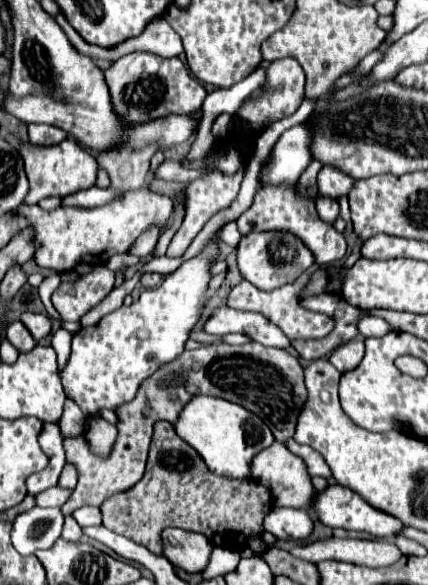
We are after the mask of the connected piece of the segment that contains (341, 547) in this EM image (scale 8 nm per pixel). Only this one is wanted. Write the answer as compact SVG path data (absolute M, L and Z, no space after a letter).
M321 538L291 548L291 554L313 564L321 560L345 560L371 568L390 566L403 554L398 547L381 539Z

